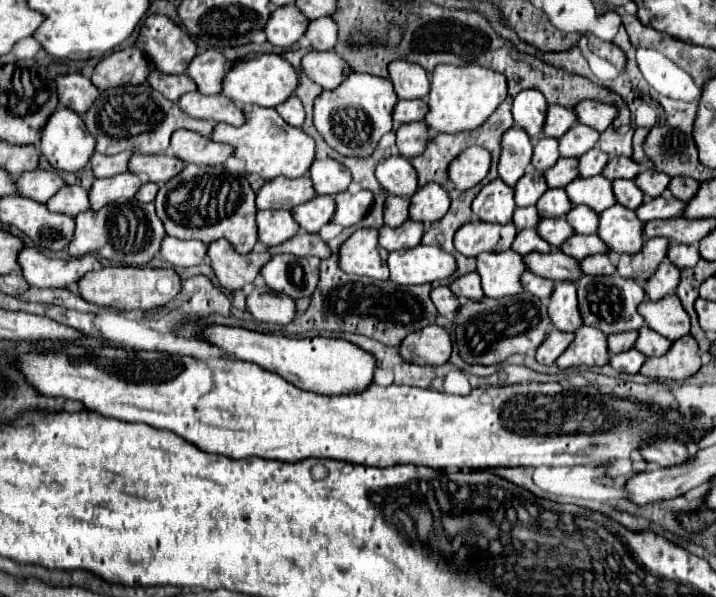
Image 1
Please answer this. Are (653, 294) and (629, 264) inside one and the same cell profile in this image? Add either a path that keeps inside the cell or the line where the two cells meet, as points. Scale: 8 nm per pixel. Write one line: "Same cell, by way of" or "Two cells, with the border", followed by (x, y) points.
Two cells, with the border (642, 285), (643, 282), (646, 282), (654, 274), (654, 271), (657, 271), (658, 265), (665, 258), (667, 258)

